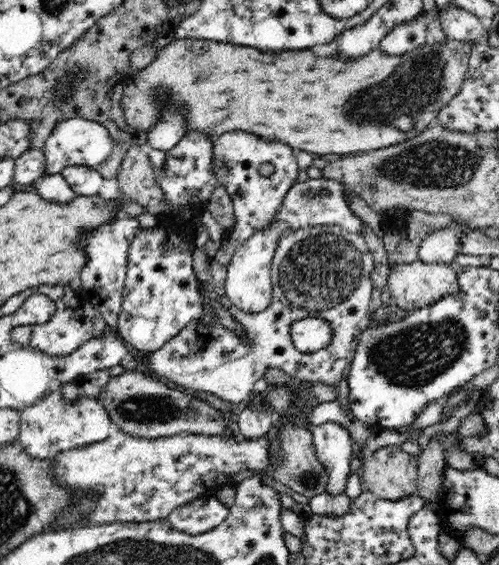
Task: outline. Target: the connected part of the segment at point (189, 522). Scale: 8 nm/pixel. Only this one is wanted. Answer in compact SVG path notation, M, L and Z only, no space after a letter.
M216 496L198 497L190 503L177 507L167 518L172 529L190 535L206 533L218 527L229 513Z

